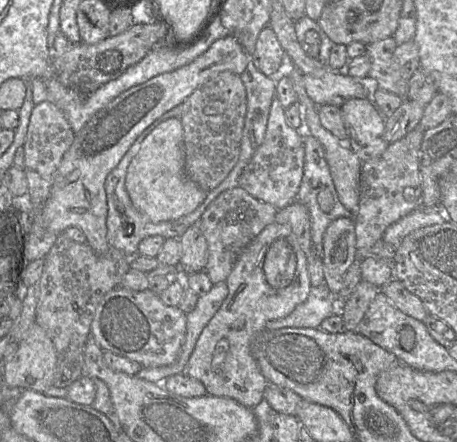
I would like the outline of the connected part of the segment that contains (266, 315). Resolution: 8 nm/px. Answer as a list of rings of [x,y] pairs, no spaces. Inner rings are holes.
[[[276,222],[266,226],[243,250],[227,277],[226,284],[228,296],[200,334],[185,373],[200,381],[209,395],[230,398],[253,409],[264,399],[264,391],[269,383],[251,354],[251,341],[257,333],[265,329],[269,321],[286,317],[299,304],[306,301],[312,288],[307,256],[291,227]]]

